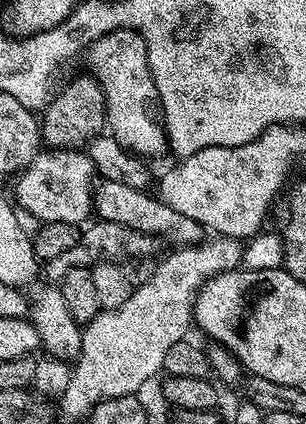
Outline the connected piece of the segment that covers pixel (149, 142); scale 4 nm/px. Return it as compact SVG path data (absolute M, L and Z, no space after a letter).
M135 31L109 32L88 47L87 56L89 56L88 74L96 79L105 94L108 134L117 139L122 147L132 151L138 157L166 154L165 124L159 118L159 107L155 102L157 90L151 77L151 69L147 61L147 45L143 41L143 37Z

